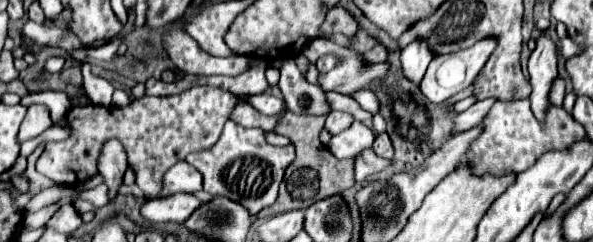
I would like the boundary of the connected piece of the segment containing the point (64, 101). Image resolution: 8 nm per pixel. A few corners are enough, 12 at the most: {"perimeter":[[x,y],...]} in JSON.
{"perimeter":[[43,90],[21,97],[28,107],[43,102],[53,125],[63,127],[71,100],[65,92]]}

